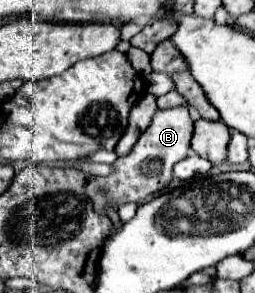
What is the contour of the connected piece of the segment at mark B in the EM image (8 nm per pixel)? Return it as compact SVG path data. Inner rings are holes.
M175 106L167 110L157 110L153 122L137 140L131 154L119 158L113 166L115 172L111 176L93 177L85 185L85 193L93 202L95 210L105 214L105 204L115 202L117 206L125 202L143 202L151 198L155 192L163 190L171 182L175 162L183 160L191 152L191 136L193 136L193 118L189 114L189 106Z

